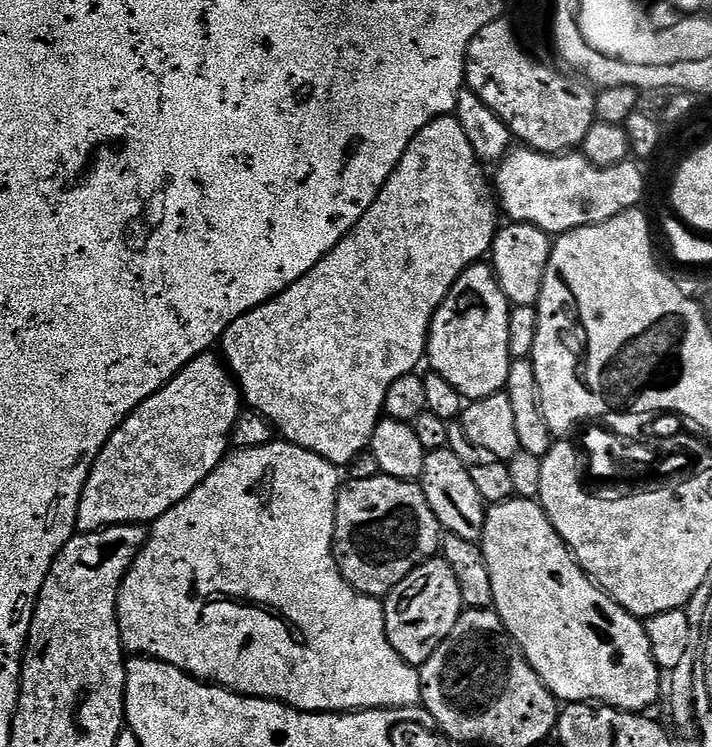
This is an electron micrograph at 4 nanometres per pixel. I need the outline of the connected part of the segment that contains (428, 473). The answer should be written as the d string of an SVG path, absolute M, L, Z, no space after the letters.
M452 450L429 452L425 455L422 487L426 494L426 502L430 502L430 510L434 510L445 533L475 541L483 537L485 502L474 486L469 465L464 465Z

